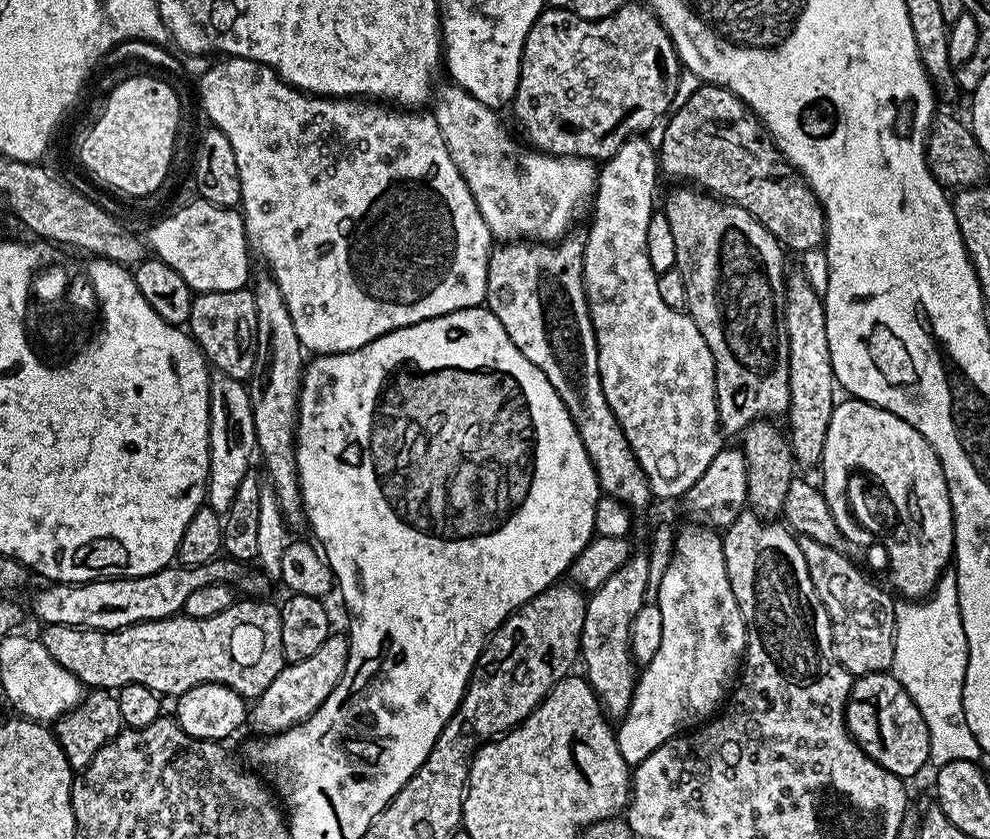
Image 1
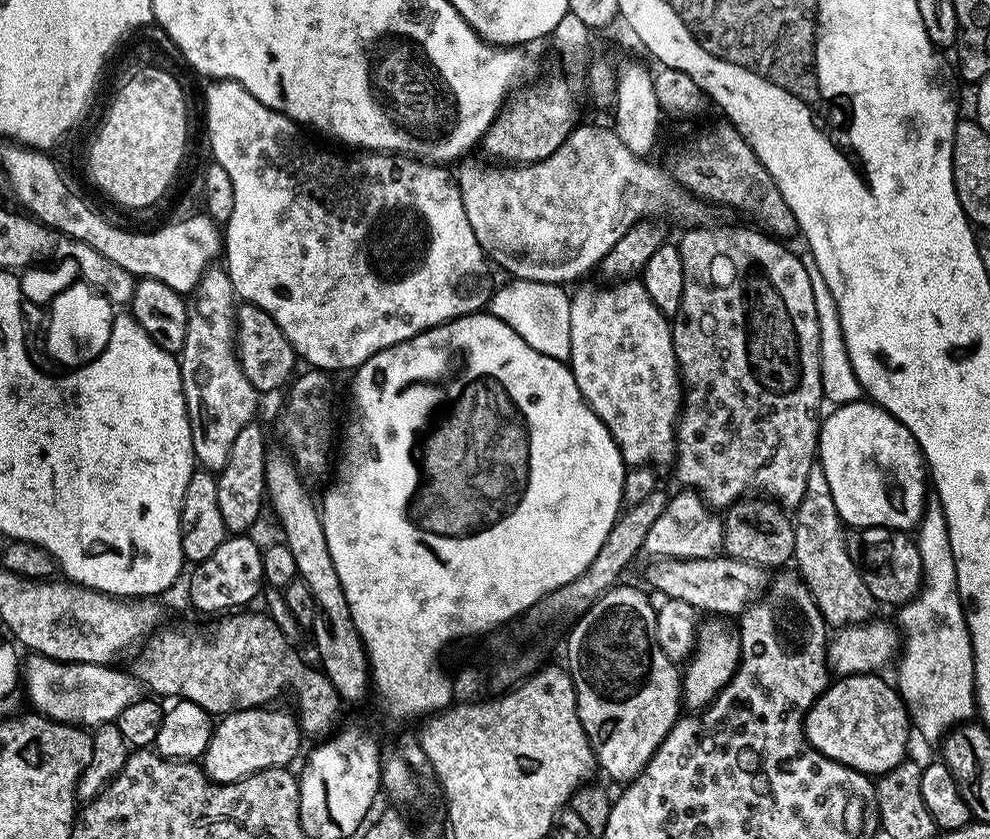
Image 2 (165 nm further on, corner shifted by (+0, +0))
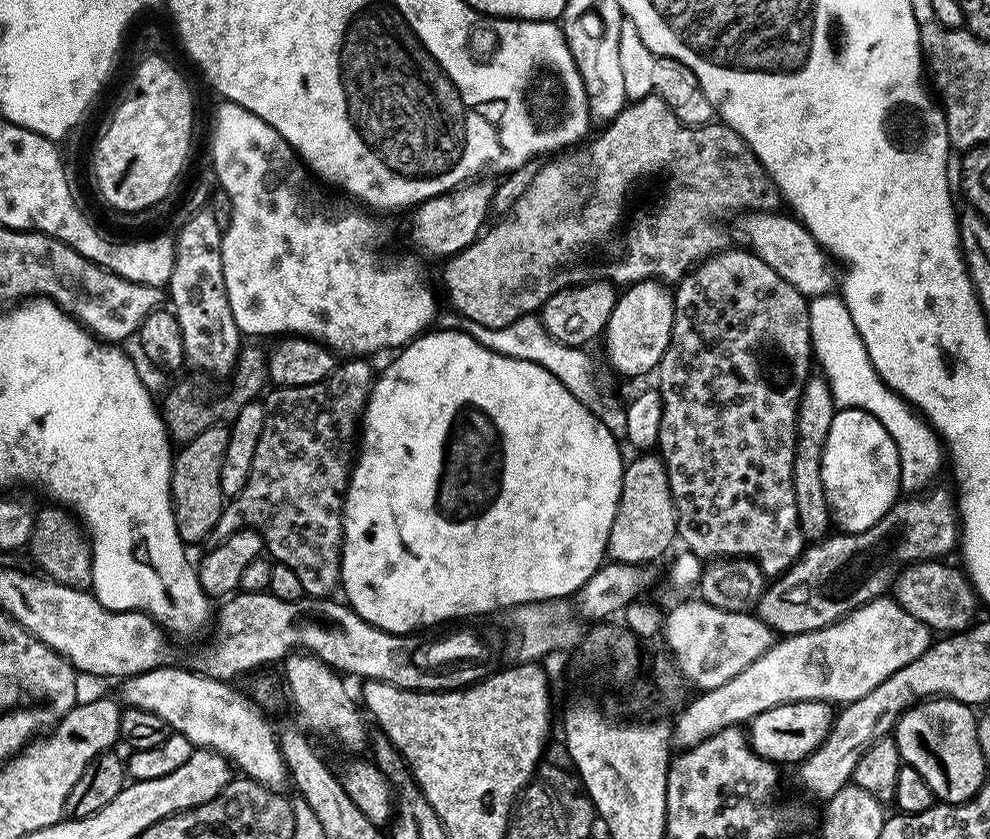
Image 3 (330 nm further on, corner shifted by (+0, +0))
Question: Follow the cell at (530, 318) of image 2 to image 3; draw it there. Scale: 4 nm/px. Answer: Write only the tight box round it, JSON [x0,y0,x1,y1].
[476,315,625,440]

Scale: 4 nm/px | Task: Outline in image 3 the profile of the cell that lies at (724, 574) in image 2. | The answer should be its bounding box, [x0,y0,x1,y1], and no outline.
[758,488,958,636]

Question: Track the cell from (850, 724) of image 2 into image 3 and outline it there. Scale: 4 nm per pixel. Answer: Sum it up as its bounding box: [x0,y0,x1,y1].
[748,700,835,764]

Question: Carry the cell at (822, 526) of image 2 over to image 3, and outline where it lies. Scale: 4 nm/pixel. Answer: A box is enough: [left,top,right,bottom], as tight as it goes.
[794,375,837,542]

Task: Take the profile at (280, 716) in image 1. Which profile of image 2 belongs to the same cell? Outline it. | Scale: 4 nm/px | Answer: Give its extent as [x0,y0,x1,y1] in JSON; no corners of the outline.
[202,706,300,784]

